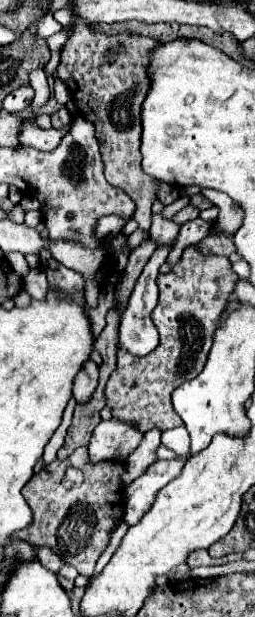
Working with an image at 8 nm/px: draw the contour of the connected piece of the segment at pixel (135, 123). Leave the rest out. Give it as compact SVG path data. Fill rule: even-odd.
M75 18L73 32L61 50L61 62L55 70L55 78L59 78L69 90L71 100L75 102L77 114L93 122L95 138L99 140L101 158L105 164L105 178L115 188L127 192L127 196L135 202L133 220L139 224L139 230L145 232L145 240L149 240L149 224L151 224L151 204L155 200L155 192L159 182L147 176L141 170L141 106L147 98L151 80L147 76L149 54L159 46L159 40L139 34L117 34L107 36L91 28L89 20ZM113 46L123 46L115 60L109 60L107 54Z

